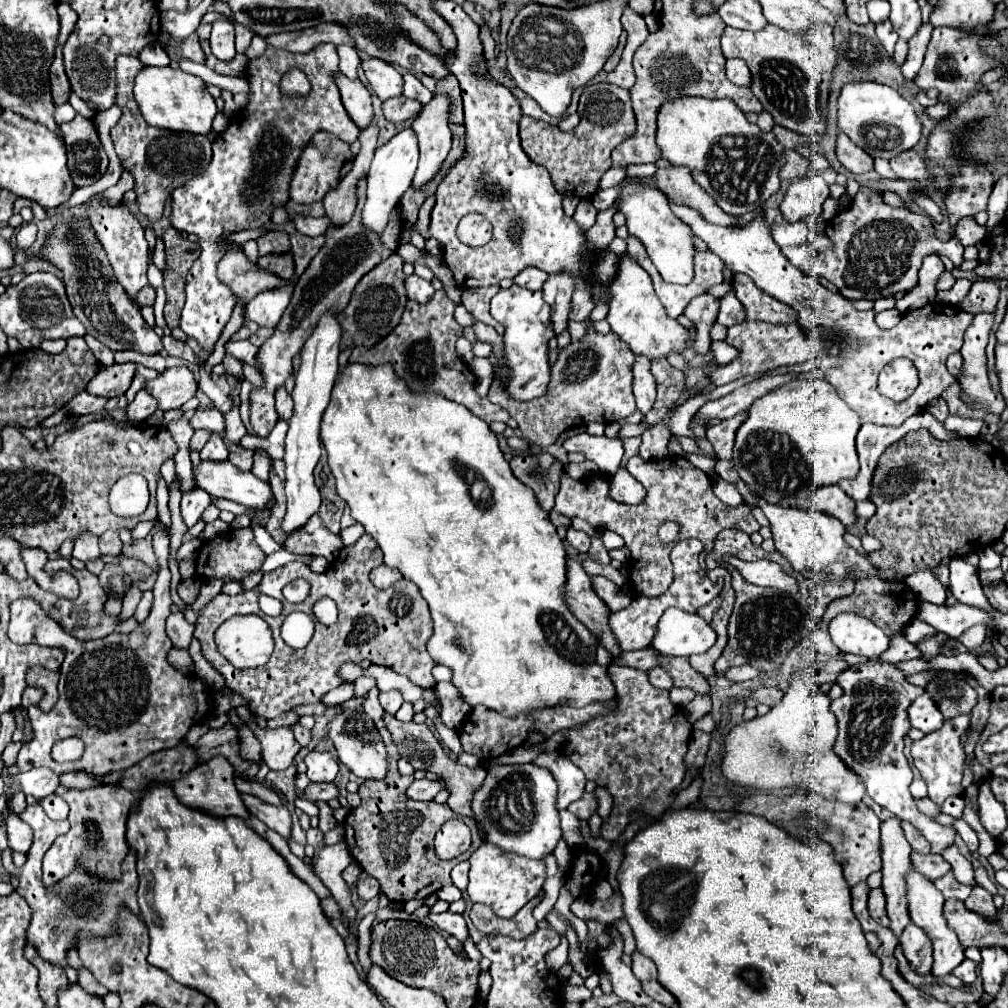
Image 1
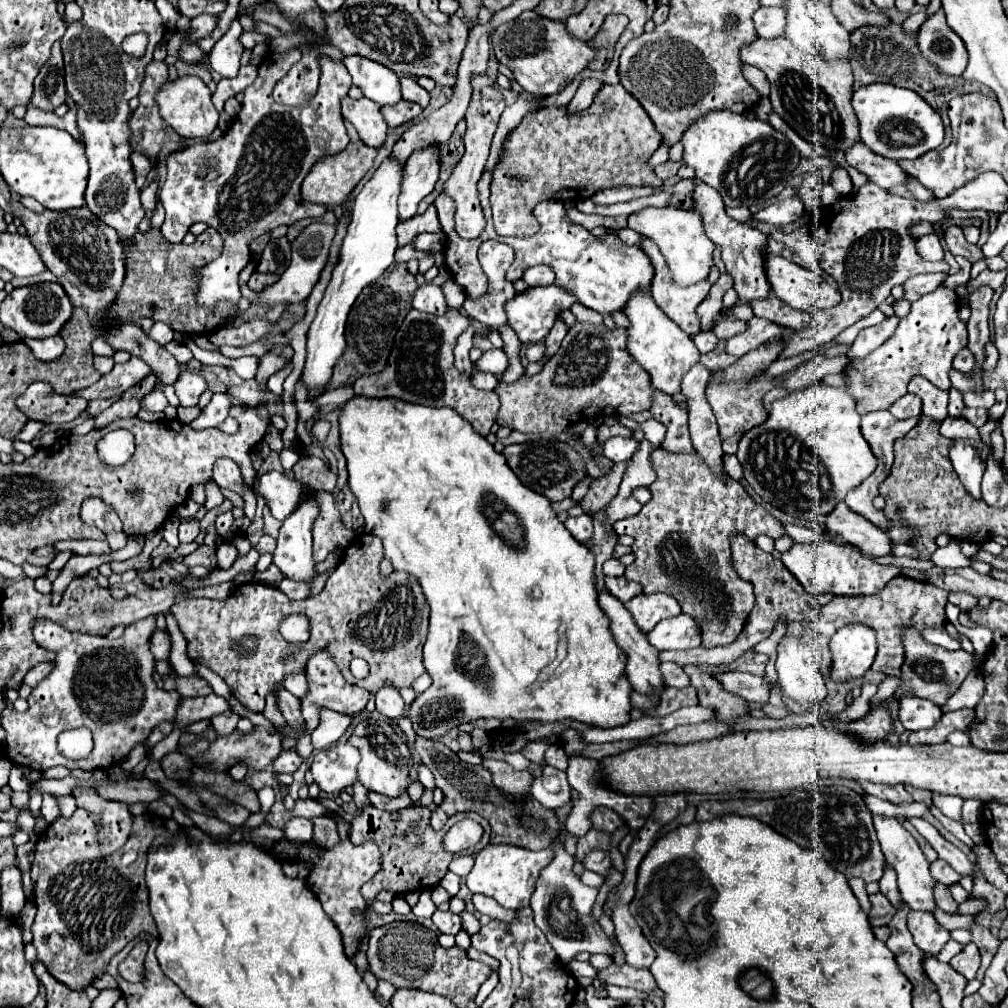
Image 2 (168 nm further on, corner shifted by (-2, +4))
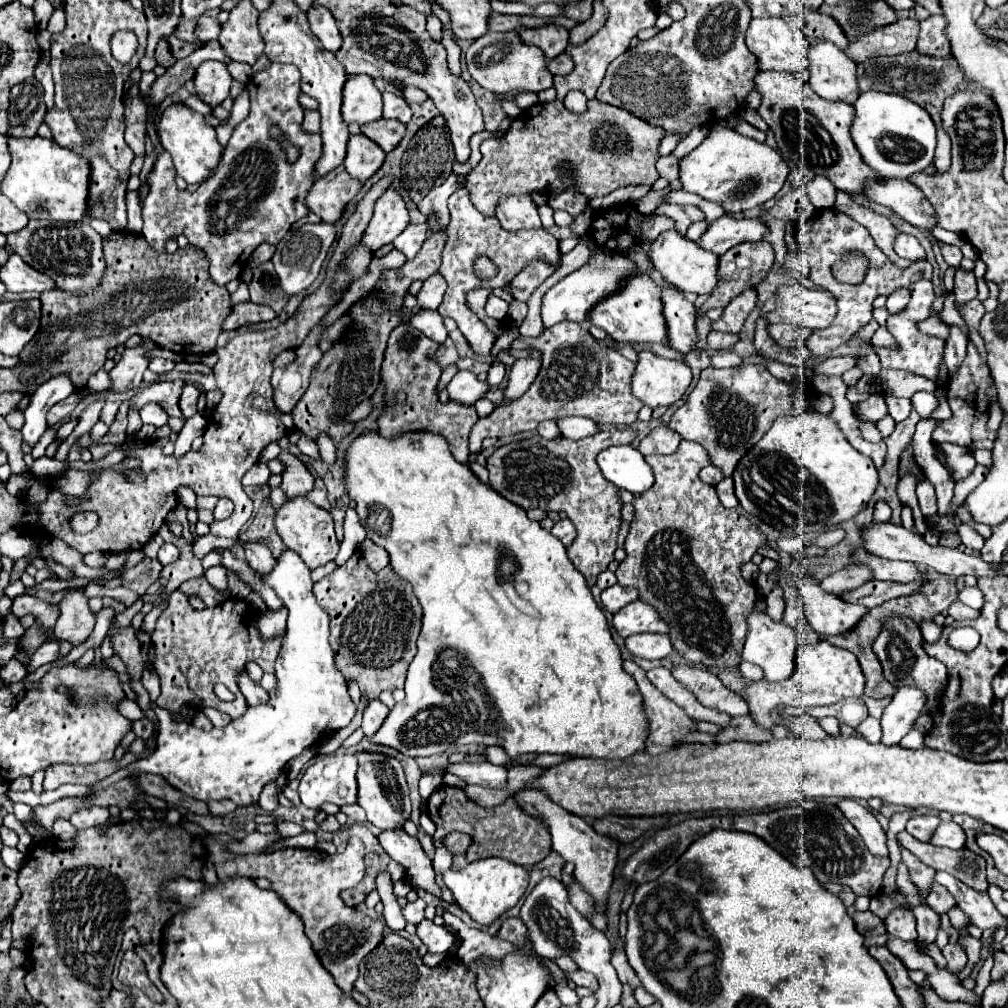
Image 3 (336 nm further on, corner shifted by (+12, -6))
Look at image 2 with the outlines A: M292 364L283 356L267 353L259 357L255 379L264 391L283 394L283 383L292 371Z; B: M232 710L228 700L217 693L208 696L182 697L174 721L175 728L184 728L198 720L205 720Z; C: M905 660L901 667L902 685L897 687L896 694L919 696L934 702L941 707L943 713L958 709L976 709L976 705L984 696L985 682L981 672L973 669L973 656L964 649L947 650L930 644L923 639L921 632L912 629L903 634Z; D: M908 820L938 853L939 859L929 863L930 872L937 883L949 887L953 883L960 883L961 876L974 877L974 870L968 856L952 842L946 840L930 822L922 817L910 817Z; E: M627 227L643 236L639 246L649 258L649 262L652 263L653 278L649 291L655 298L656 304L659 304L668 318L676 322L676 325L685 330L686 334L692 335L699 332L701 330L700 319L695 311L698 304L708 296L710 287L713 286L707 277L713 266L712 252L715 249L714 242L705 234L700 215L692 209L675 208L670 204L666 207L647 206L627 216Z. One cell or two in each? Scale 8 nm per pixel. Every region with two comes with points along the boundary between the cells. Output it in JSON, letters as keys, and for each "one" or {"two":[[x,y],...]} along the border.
{"A":{"two":[[287,363],[265,382],[269,390]]},"B":"one","C":{"two":[[973,670],[964,678],[960,687],[945,702],[943,707]]},"D":{"two":[[939,859],[946,861],[961,875]]},"E":{"two":[[643,239],[647,237],[657,245],[670,278],[678,285],[690,285],[706,278]]}}

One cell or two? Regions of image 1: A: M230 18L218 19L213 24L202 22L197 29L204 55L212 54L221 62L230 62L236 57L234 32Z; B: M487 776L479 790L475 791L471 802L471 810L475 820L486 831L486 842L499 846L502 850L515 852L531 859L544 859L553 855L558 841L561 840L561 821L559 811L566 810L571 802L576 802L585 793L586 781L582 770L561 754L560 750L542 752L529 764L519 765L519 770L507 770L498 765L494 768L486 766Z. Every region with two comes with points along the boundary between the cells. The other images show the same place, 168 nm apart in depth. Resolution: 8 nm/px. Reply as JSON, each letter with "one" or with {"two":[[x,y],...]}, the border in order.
{"A":{"two":[[211,24],[209,35],[211,53]]},"B":{"two":[[530,764],[545,767],[556,782],[555,807],[558,811]]}}

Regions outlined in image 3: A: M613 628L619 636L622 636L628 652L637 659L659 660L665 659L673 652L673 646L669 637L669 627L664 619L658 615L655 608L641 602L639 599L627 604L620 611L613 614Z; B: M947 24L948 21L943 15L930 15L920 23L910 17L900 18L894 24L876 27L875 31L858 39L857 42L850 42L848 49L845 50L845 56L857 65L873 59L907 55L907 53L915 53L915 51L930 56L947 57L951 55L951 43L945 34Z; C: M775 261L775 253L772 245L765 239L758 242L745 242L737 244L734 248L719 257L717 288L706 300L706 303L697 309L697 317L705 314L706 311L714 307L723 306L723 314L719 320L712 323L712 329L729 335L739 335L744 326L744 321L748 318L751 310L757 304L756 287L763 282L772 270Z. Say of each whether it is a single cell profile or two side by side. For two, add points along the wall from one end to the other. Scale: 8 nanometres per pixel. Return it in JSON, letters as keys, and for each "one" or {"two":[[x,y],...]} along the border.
{"A":{"two":[[668,635],[656,632],[640,632],[628,635],[624,639]]},"B":{"two":[[919,23],[916,41],[917,50]]},"C":{"two":[[755,289],[753,287],[745,289],[723,306]]}}

